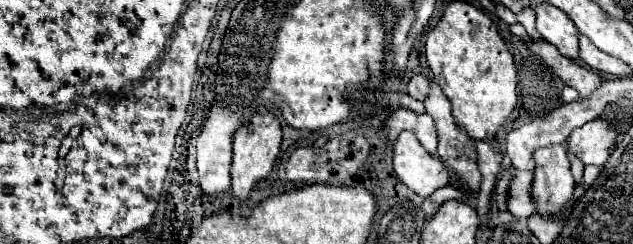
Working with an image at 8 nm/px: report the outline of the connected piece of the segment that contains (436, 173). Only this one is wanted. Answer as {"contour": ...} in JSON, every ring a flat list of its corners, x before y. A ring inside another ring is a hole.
{"contour":[[402,131,394,145,394,171,404,185,424,199,450,183,446,165,438,157,426,153,410,131]]}

